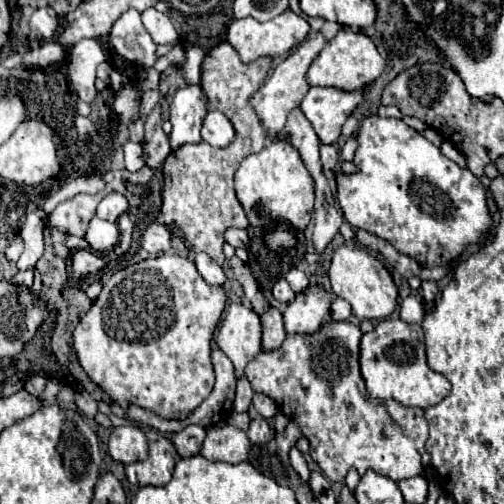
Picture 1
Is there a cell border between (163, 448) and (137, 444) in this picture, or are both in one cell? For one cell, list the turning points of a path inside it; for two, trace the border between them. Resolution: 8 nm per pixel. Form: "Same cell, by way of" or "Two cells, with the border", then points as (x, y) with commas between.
Two cells, with the border (126, 466), (131, 463), (136, 463), (137, 461), (144, 461), (148, 457), (148, 439), (145, 435), (145, 432), (142, 430), (141, 426)

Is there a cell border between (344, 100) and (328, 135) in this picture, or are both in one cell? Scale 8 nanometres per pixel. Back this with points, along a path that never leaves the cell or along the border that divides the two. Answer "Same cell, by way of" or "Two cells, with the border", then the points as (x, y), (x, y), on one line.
Same cell, by way of (328, 118)

